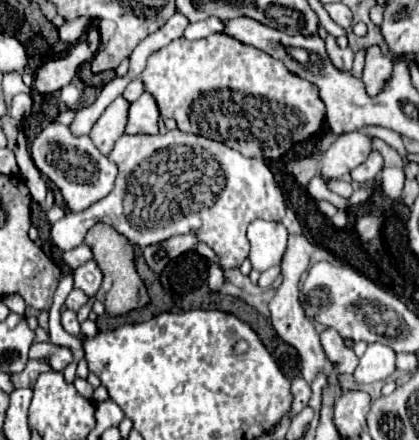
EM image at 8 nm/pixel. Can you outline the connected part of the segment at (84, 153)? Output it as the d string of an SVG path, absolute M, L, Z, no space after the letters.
M49 124L33 142L31 158L35 166L61 190L71 212L81 212L105 198L113 190L117 166L103 156L89 136L73 136L63 124Z

